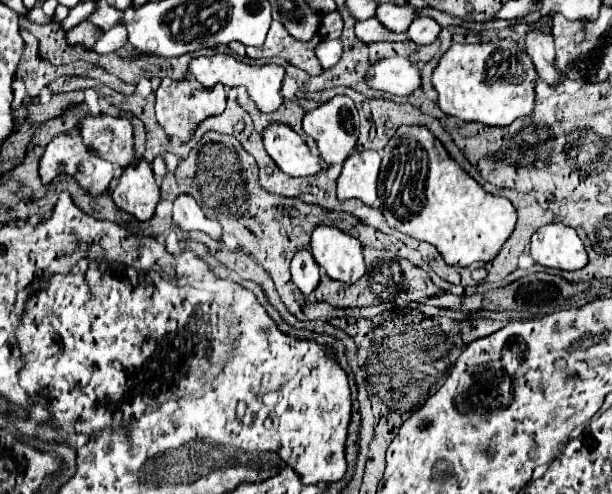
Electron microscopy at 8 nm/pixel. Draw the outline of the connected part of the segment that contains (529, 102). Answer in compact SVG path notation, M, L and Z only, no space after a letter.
M457 43L453 45L439 61L437 69L431 77L437 93L439 93L439 107L445 115L453 115L465 123L481 123L481 125L495 125L505 127L511 125L515 119L531 115L535 109L535 85L537 85L537 71L531 59L527 59L527 51L523 45L515 43Z

